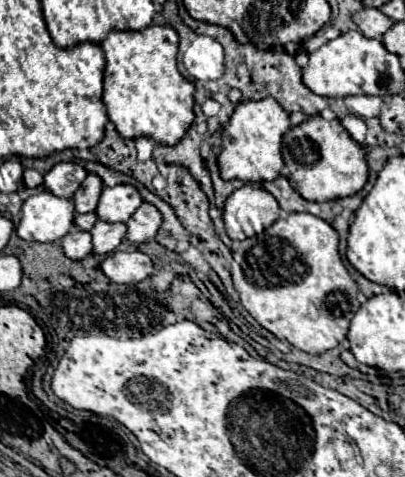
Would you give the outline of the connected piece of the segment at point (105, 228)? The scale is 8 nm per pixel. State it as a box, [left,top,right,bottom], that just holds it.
[90,220,126,254]

